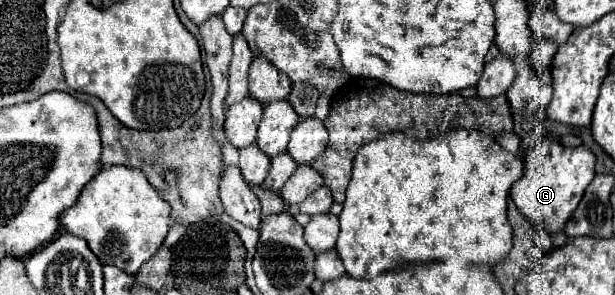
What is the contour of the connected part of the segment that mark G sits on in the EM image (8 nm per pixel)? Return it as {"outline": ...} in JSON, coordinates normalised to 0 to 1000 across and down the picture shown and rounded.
{"outline":[[[885,464],[872,498],[852,525],[852,593],[833,627],[829,668],[868,763],[894,776],[894,790],[914,783],[917,749],[927,742],[950,641],[966,607],[969,525],[956,498],[920,498],[901,464]]]}

